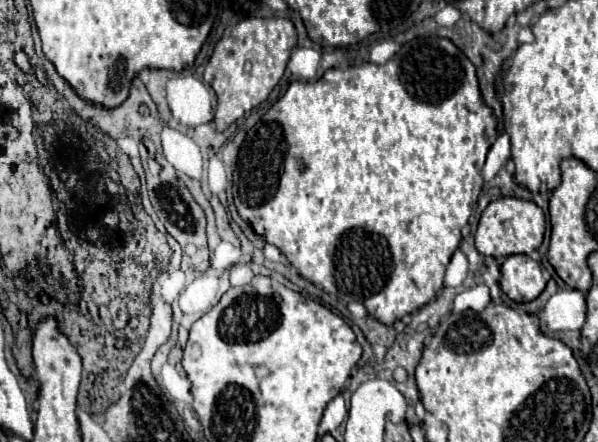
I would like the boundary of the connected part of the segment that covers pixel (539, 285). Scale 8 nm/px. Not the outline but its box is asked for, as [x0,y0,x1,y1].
[500,256,546,302]

